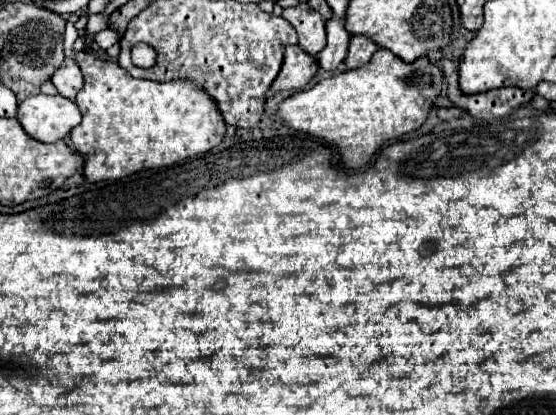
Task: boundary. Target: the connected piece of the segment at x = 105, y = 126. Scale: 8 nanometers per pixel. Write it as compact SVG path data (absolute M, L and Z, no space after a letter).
M66 21L63 37L64 53L73 58L83 72L85 86L77 94L75 102L83 114L83 122L71 130L71 142L77 152L83 156L83 176L87 182L103 182L103 180L119 180L141 172L145 168L161 168L171 166L190 158L201 157L215 148L225 136L225 122L213 98L207 92L199 90L193 82L187 80L171 80L171 82L151 82L137 80L125 68L111 60L99 60L91 52L74 52L73 43L78 38L74 23Z

